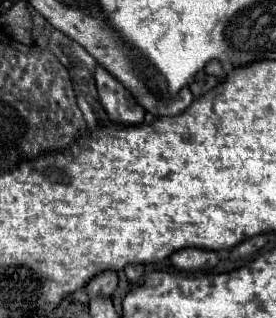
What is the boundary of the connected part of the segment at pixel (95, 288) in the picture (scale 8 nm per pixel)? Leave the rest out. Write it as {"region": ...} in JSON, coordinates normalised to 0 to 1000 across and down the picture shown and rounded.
{"region":[[[359,858],[322,884],[315,921],[322,934],[402,934],[424,903],[424,858]]]}

